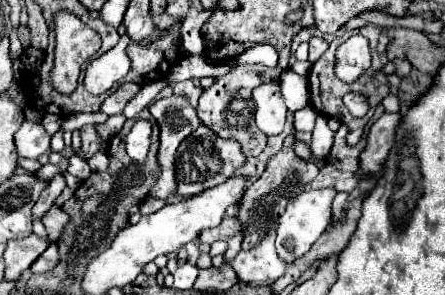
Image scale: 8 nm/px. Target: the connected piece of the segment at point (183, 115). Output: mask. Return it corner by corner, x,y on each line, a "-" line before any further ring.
170,95
162,101
154,101
148,107
148,111
156,119
156,123
160,125
160,145
158,145
160,175
158,175
156,183
152,185
152,191
148,191
148,195
156,197
156,191
158,191
158,199
166,199
176,193
176,149
192,131
196,131
196,127
200,125
200,119
196,115
196,109
190,105
188,97
184,97
184,95

